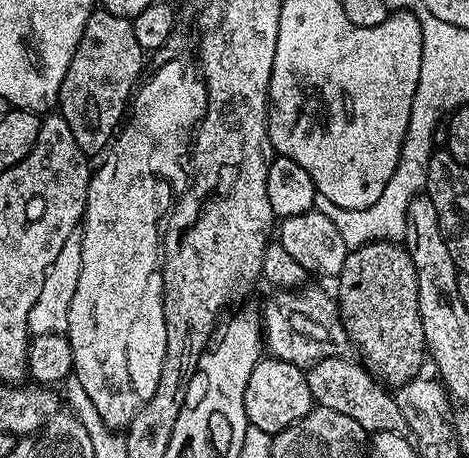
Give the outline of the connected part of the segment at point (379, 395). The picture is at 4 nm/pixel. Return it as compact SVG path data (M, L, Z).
M343 357L322 358L306 371L312 399L320 406L333 408L335 412L342 412L345 416L353 416L353 420L357 420L357 424L361 424L368 435L381 432L403 434L407 425L405 416L401 416L401 408L397 408L394 393L380 384L358 361L350 362Z

